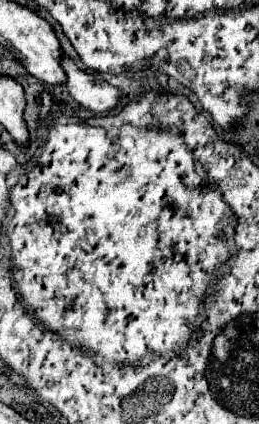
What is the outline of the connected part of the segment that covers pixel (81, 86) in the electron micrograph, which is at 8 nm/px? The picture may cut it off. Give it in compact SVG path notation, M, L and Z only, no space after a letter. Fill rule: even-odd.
M63 57L61 63L67 73L67 89L79 105L95 113L107 113L119 105L121 89L97 79L93 73L81 71L69 57Z

